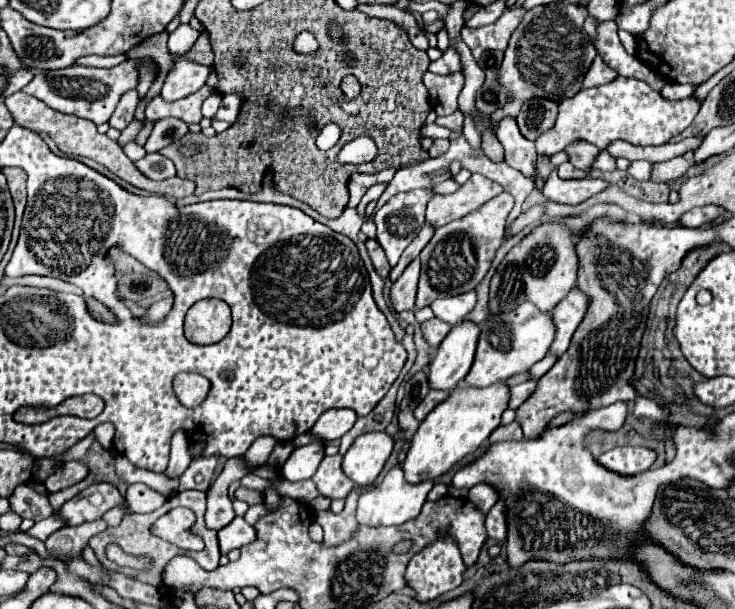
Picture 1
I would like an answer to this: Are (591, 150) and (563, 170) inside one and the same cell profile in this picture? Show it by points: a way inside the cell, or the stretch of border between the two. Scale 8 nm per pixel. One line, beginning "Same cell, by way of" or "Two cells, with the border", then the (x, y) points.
Two cells, with the border (568, 161), (570, 161), (570, 163), (574, 165), (574, 167), (577, 167), (578, 169), (589, 171)

